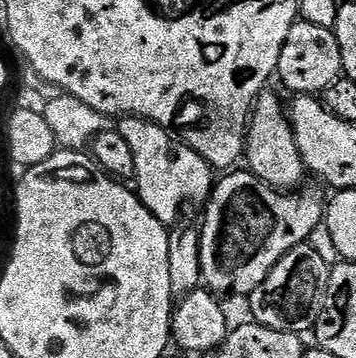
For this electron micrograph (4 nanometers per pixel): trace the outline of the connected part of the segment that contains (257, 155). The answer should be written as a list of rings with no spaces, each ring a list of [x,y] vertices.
[[[273,91],[260,94],[254,112],[250,114],[250,126],[246,129],[244,165],[261,181],[279,191],[297,190],[303,184],[302,176],[307,176],[308,170],[296,147],[296,135],[290,126],[287,106],[284,101],[282,105],[281,99]]]

